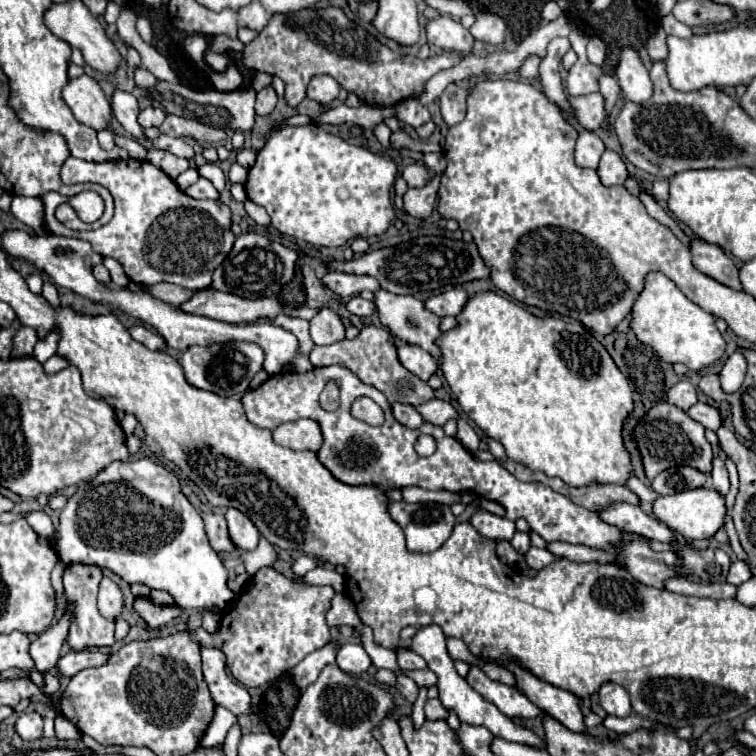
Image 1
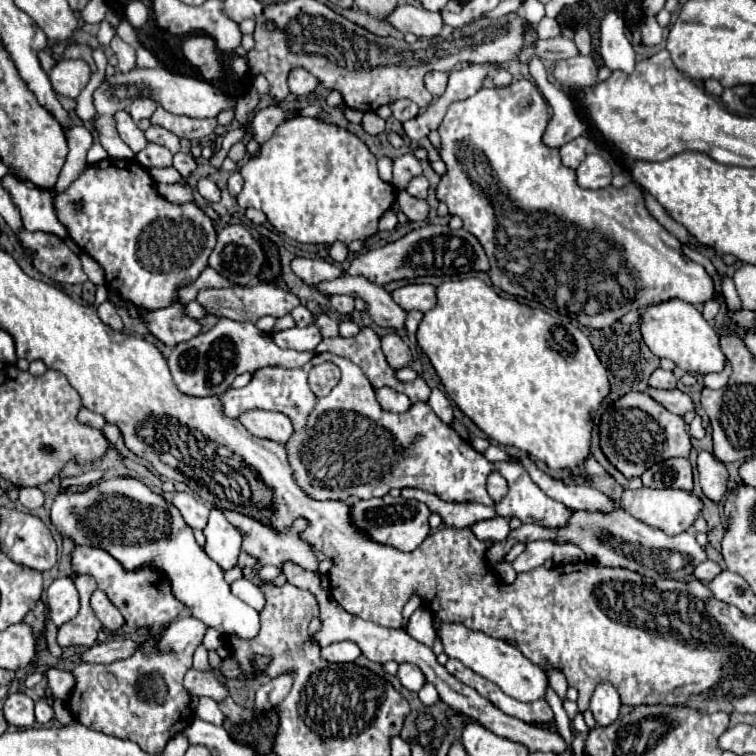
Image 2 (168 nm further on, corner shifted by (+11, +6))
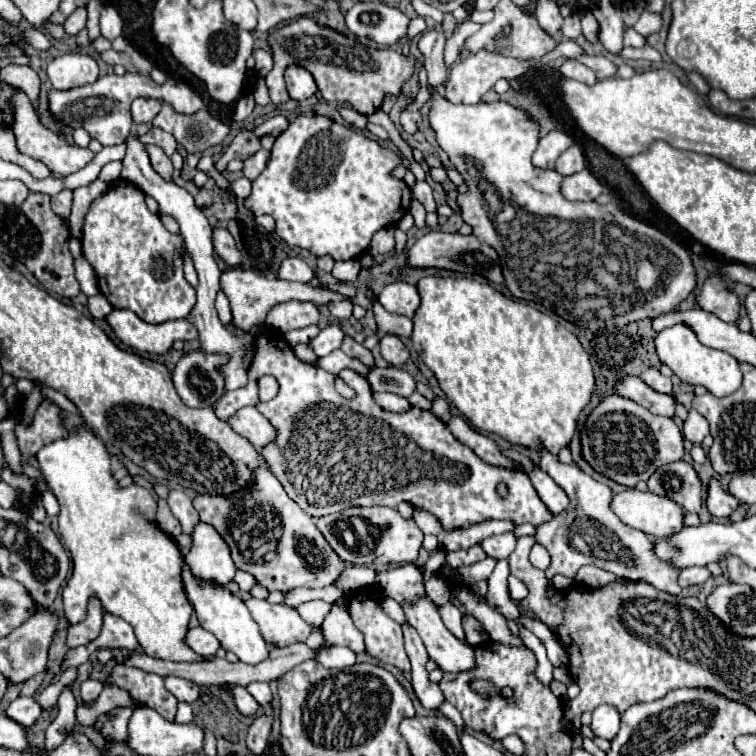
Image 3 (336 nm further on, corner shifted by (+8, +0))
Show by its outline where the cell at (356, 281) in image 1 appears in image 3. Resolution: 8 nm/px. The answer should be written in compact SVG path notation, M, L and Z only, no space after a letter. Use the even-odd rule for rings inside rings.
M298 257L284 259L278 271L278 277L284 281L300 281L300 283L310 283L314 279L314 271Z

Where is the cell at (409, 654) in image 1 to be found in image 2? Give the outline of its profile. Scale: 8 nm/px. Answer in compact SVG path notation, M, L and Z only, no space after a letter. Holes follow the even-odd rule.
M411 663L399 665L397 677L401 679L403 687L409 689L409 691L413 691L413 693L419 693L419 689L425 685L425 675L421 673L421 669L417 665L411 665Z

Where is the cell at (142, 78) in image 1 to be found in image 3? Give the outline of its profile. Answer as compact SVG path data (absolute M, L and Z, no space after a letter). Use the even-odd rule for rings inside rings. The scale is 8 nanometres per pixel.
M104 7L102 9L102 15L100 15L100 29L102 29L102 35L108 39L108 41L114 41L116 37L122 35L122 17L118 15L118 11L114 7Z

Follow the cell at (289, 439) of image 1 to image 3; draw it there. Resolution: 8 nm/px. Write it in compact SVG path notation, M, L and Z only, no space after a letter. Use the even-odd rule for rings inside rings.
M244 407L244 409L236 411L236 415L232 415L232 419L228 419L228 423L232 425L232 429L238 435L246 437L258 449L276 441L274 425L256 407Z

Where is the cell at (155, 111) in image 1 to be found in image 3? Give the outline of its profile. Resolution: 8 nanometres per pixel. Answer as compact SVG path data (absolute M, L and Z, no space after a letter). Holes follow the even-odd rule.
M136 99L132 103L132 119L134 123L152 123L152 119L158 115L162 103L156 99Z

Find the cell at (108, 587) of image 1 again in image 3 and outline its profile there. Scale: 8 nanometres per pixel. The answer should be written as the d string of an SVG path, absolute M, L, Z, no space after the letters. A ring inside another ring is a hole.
M104 613L102 631L100 631L98 639L90 643L90 649L100 649L100 647L134 651L138 647L138 639L136 639L130 623L126 623L124 619L116 617L112 613Z

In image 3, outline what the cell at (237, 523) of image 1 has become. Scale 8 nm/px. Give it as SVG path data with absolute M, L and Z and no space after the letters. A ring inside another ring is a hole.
M198 523L194 527L194 533L192 533L192 549L190 553L186 555L186 563L192 567L192 573L202 577L202 579L214 579L214 581L232 581L234 579L234 573L236 573L236 565L230 557L230 547L228 543L222 539L222 535L208 523Z

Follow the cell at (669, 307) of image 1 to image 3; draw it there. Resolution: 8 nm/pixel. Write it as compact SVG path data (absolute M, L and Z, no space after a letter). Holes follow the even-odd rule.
M676 323L668 329L662 329L656 335L654 345L656 345L656 353L658 353L660 361L666 363L680 377L680 381L692 383L692 385L702 385L716 397L730 395L742 383L742 373L738 369L738 361L732 355L728 355L726 351L702 345L698 341L696 333L684 323Z

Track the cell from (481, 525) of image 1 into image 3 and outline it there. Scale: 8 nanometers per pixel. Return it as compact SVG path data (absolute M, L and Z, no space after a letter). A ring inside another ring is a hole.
M512 531L492 535L482 541L482 549L486 551L486 555L494 559L506 559L514 551L514 547L516 547L516 537Z

